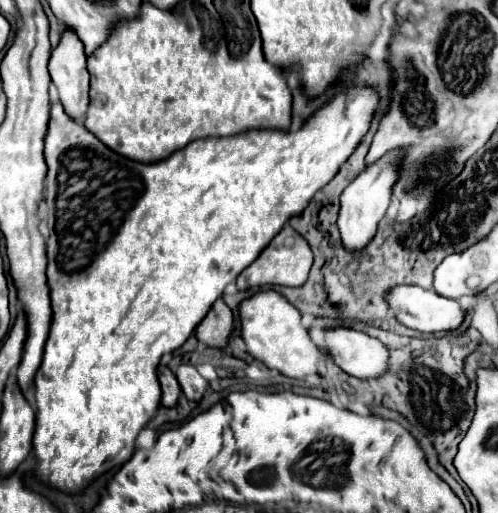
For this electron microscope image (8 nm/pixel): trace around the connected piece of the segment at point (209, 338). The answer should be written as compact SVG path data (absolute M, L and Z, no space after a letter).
M219 298L211 306L211 310L205 314L205 318L199 322L199 326L197 326L195 332L197 332L199 340L205 342L207 346L225 348L231 330L233 330L233 312Z

